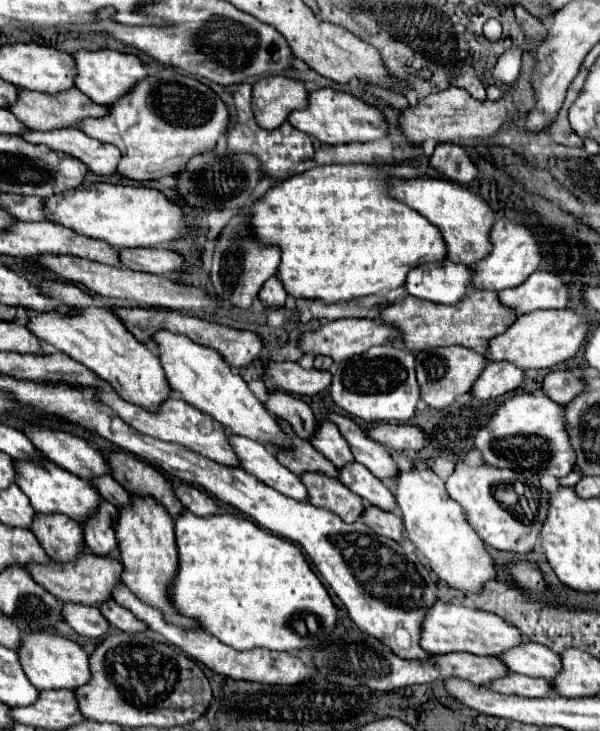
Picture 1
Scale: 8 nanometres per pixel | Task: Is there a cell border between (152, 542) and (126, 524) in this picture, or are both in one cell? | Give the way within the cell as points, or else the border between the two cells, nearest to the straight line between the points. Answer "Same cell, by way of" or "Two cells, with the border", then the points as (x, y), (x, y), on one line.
Same cell, by way of (130, 522)

